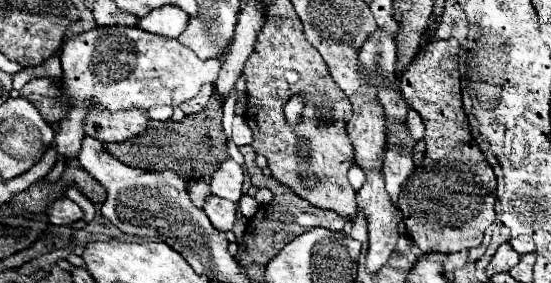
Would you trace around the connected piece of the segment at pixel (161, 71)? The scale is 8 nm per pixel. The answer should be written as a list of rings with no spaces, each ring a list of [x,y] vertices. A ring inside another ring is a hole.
[[[94,25],[88,31],[66,39],[60,55],[62,63],[62,93],[68,101],[68,113],[56,135],[58,155],[74,159],[86,137],[84,119],[88,105],[102,105],[106,111],[150,109],[158,105],[178,107],[198,95],[202,83],[216,83],[220,61],[198,59],[192,49],[180,45],[178,39],[154,35],[138,27],[102,27]]]

